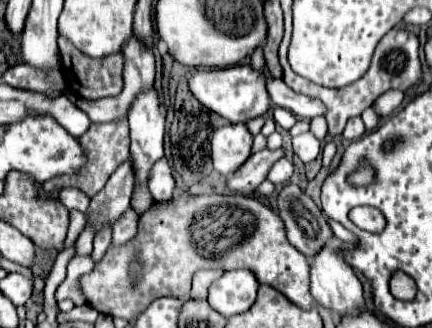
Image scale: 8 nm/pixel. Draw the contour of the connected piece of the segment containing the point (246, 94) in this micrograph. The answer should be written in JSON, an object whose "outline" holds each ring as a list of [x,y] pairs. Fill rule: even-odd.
{"outline":[[[232,66],[224,70],[198,70],[190,80],[188,88],[192,96],[208,110],[226,118],[228,122],[248,122],[250,118],[264,116],[270,108],[270,96],[266,92],[266,80],[260,72],[250,66]]]}

